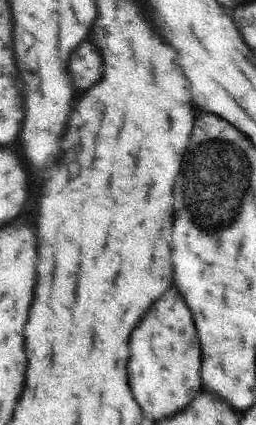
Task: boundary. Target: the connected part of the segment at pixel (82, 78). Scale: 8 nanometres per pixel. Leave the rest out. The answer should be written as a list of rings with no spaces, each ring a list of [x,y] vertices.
[[[83,41],[69,59],[69,73],[75,89],[89,89],[97,79],[101,79],[101,55],[97,51],[97,45],[91,41]]]

